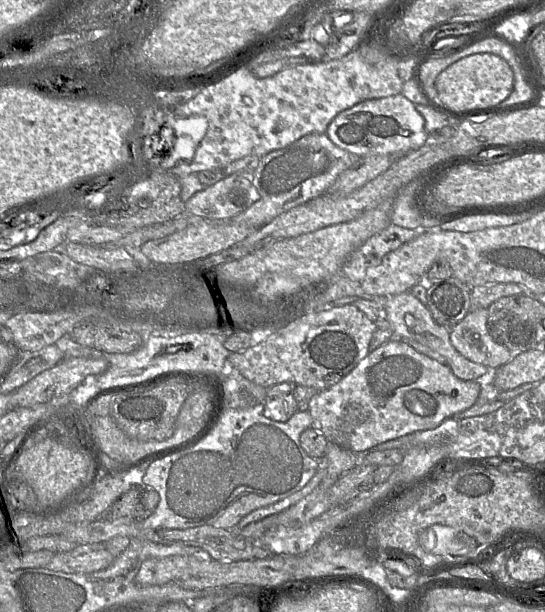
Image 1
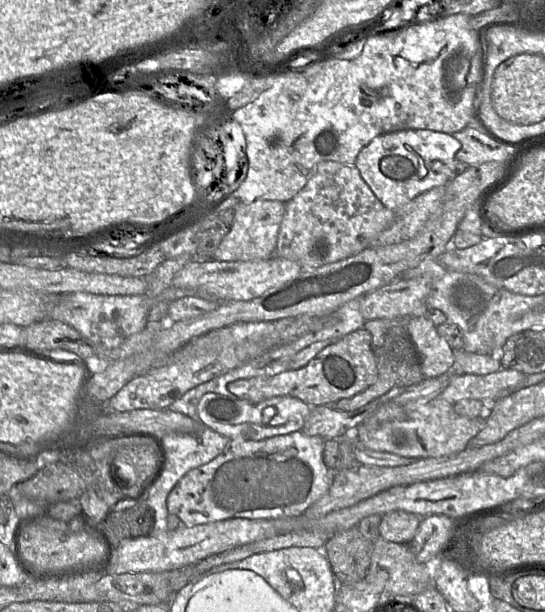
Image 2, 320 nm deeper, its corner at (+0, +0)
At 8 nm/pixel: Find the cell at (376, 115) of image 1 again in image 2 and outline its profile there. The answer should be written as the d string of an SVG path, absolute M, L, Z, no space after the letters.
M407 129L373 138L359 152L355 166L374 195L390 210L398 210L416 196L455 177L455 156L461 144L451 134Z

